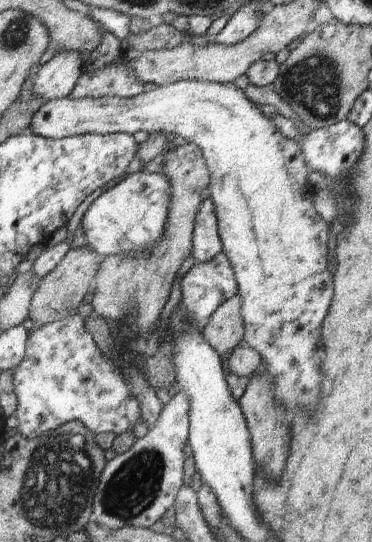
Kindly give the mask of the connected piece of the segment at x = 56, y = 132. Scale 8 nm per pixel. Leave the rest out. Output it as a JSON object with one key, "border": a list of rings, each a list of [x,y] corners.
{"border":[[[188,79],[186,81],[178,81],[168,83],[167,85],[158,85],[158,88],[150,90],[150,92],[140,93],[138,96],[130,98],[122,97],[100,97],[73,99],[72,97],[64,97],[51,101],[43,101],[41,107],[32,115],[30,123],[31,132],[34,135],[46,136],[46,138],[64,138],[66,136],[80,136],[80,134],[94,133],[98,135],[128,133],[133,135],[135,132],[164,133],[169,137],[174,137],[177,141],[194,143],[203,152],[210,173],[210,198],[213,200],[215,213],[217,216],[217,229],[219,237],[223,242],[222,253],[224,253],[230,264],[232,265],[236,282],[239,286],[239,296],[241,297],[241,315],[243,318],[243,342],[248,344],[256,352],[260,353],[263,362],[266,362],[267,372],[274,383],[275,397],[285,406],[286,412],[298,411],[296,408],[304,406],[306,410],[314,408],[318,398],[320,398],[320,358],[318,358],[318,338],[320,338],[320,324],[324,320],[324,316],[328,314],[330,308],[330,300],[332,300],[332,284],[333,274],[328,271],[328,234],[332,226],[328,224],[317,212],[313,203],[316,189],[308,184],[308,173],[311,171],[305,163],[302,151],[299,149],[297,142],[286,138],[278,132],[278,129],[272,124],[272,121],[264,116],[260,109],[250,99],[236,87],[234,83],[211,83],[208,81],[197,81],[196,79]]]}

